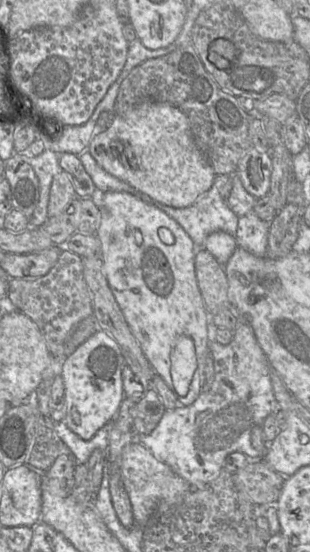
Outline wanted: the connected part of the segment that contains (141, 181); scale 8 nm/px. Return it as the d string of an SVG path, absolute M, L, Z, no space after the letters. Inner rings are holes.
M140 102L124 113L117 113L108 129L93 136L89 152L106 172L173 208L194 204L211 188L216 177L195 143L187 116L163 102Z

